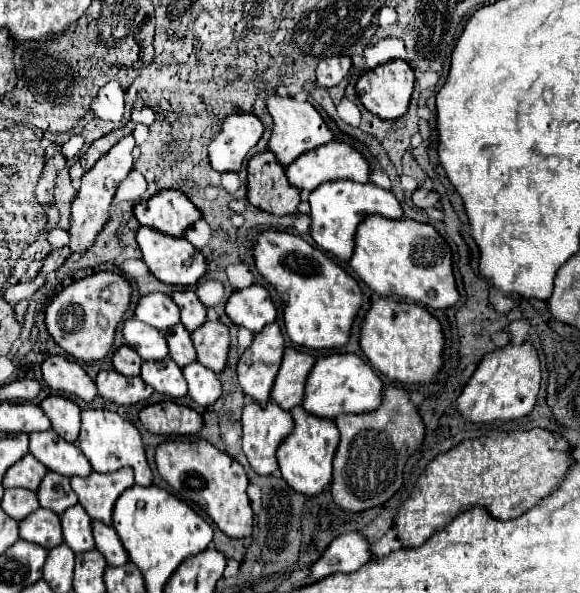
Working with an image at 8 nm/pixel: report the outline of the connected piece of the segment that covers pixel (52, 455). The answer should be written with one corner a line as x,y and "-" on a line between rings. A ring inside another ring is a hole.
54,429
30,433
30,453
50,471
66,477
86,477
92,473
88,459
74,443
64,441

